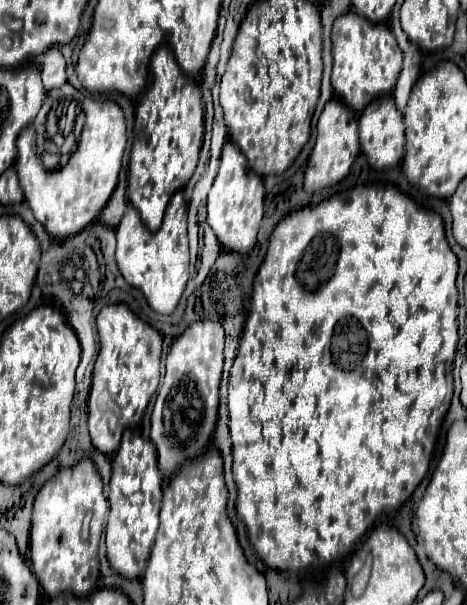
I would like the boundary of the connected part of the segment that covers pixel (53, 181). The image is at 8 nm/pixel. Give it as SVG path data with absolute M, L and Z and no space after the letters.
M80 99L80 107L86 115L78 149L72 153L68 165L58 171L44 171L40 157L36 155L36 129L28 127L20 133L16 147L16 171L26 203L30 205L36 221L44 225L48 235L66 239L88 227L108 203L120 173L122 155L126 149L126 119L122 109L114 101Z

